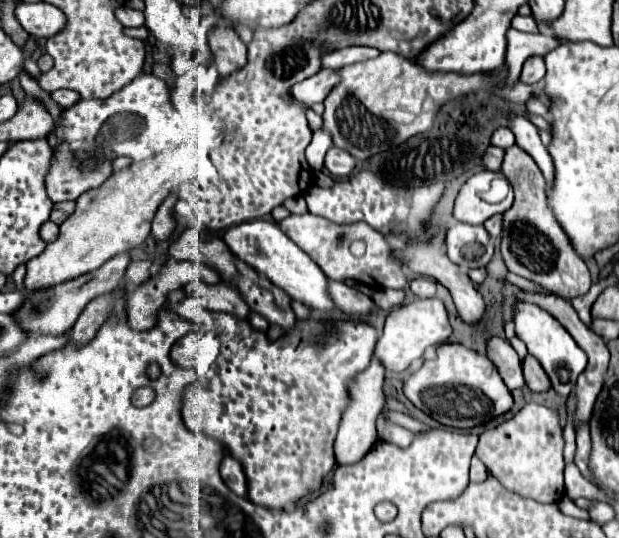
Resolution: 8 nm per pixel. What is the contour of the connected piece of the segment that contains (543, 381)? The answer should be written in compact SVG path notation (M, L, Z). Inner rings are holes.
M526 356L524 360L524 378L526 378L526 386L532 390L532 392L546 392L550 390L550 380L548 380L548 374L542 370L540 362L534 358L534 356Z

